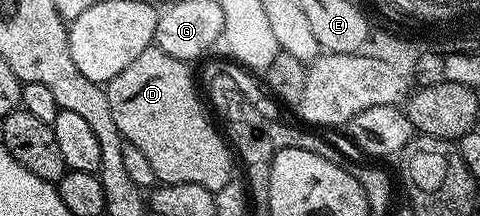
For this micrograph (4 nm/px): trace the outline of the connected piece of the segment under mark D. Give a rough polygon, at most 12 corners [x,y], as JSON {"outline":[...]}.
{"outline":[[150,47],[107,82],[157,182],[218,191],[234,153],[185,62]]}

